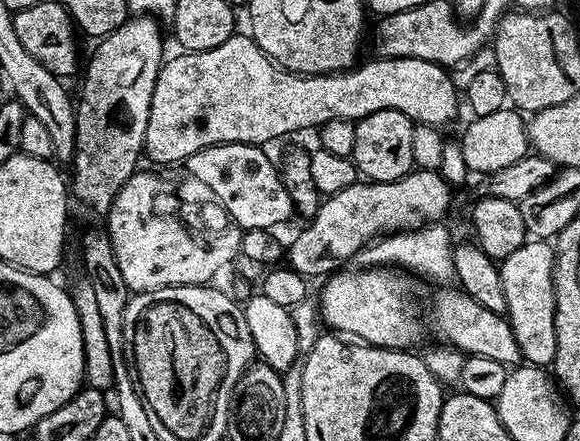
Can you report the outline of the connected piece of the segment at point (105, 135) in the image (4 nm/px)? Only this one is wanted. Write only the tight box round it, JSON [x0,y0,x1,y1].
[71,16,163,216]

